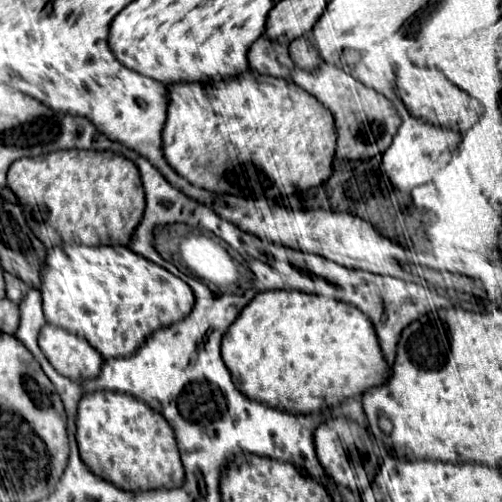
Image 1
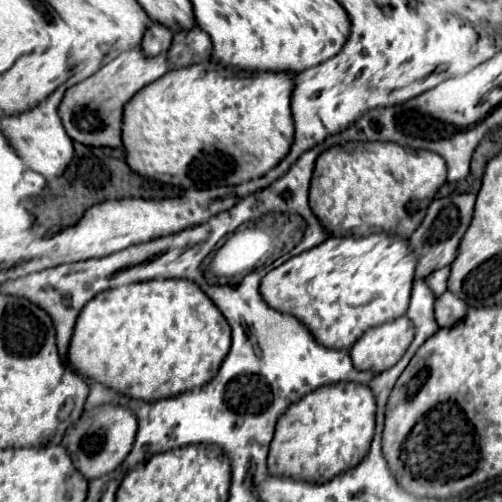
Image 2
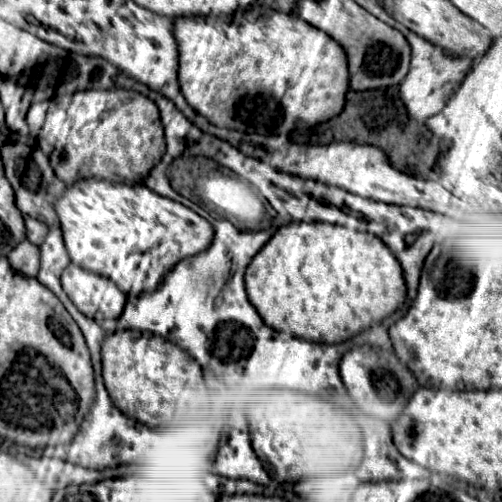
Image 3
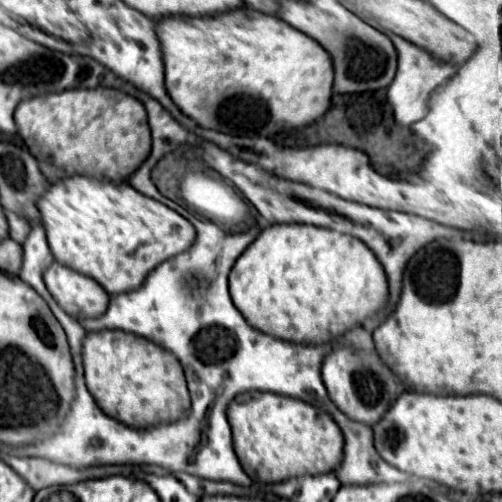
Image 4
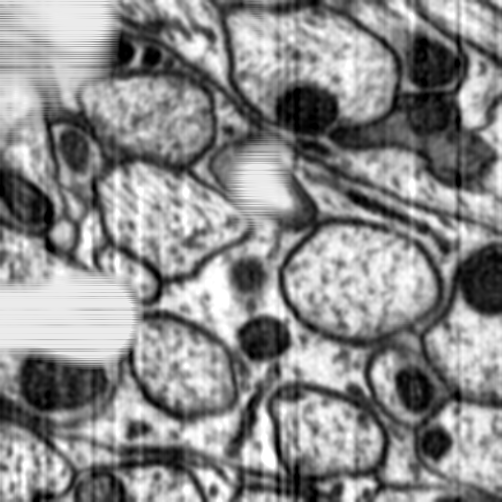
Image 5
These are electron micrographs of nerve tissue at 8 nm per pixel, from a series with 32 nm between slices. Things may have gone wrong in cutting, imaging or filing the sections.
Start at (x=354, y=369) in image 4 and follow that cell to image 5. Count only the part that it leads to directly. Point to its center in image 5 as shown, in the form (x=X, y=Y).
(x=405, y=386)

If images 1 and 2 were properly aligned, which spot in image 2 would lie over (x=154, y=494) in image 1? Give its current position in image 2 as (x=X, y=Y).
(x=294, y=486)

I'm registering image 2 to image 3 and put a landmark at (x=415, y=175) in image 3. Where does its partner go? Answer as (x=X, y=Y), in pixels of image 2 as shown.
(x=58, y=232)

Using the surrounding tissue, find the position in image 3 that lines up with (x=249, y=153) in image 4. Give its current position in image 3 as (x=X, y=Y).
(x=263, y=150)

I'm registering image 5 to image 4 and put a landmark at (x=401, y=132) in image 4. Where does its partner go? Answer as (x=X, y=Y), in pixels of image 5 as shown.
(x=463, y=139)

